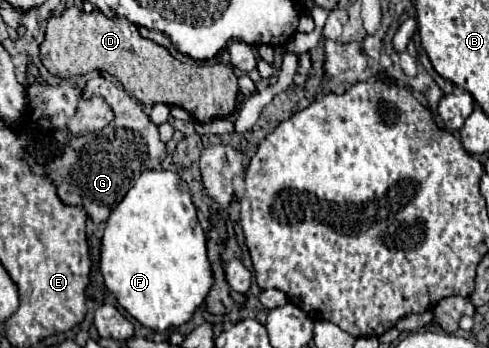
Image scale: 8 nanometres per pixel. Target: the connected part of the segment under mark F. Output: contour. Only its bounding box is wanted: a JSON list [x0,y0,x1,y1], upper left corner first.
[101,169,213,331]

